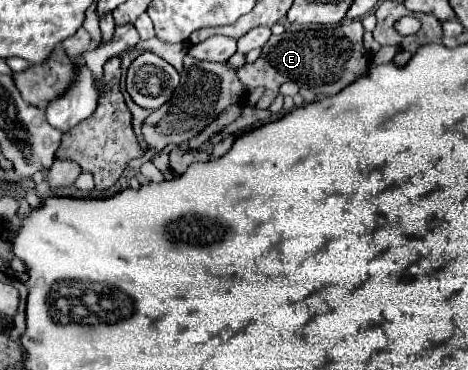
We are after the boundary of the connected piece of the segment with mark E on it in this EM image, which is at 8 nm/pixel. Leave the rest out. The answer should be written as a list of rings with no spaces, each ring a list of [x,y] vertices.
[[[345,21],[343,25],[335,27],[303,27],[297,31],[289,29],[285,35],[273,35],[255,63],[247,63],[245,67],[237,69],[239,79],[247,93],[251,93],[255,87],[267,89],[257,103],[259,109],[269,109],[277,97],[279,85],[285,81],[295,81],[299,87],[321,93],[323,97],[337,95],[363,75],[363,61],[367,55],[361,43],[363,31],[361,21]]]

